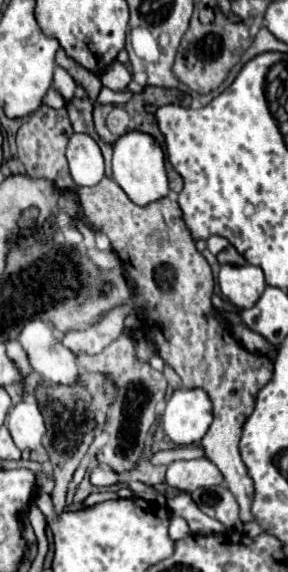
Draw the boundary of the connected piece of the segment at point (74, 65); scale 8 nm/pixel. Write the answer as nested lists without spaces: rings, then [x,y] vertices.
[[[58,49],[56,61],[58,61],[58,65],[62,65],[62,67],[86,89],[88,97],[96,101],[96,97],[98,97],[98,93],[100,93],[100,89],[102,89],[100,77],[98,77],[96,73],[92,73],[90,69],[84,69],[78,61],[72,61],[72,59],[64,53],[64,49]]]

